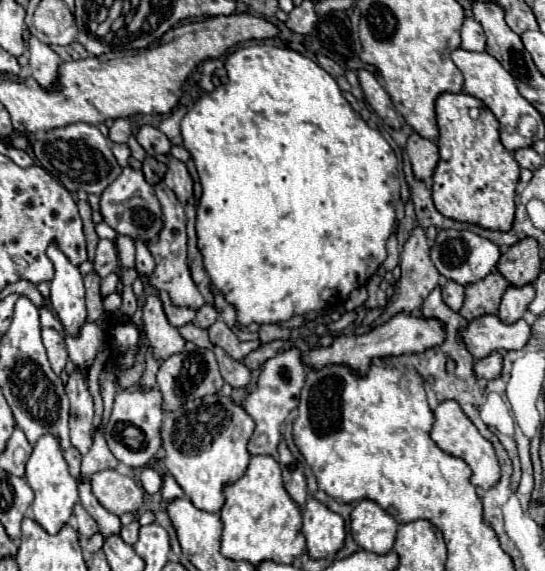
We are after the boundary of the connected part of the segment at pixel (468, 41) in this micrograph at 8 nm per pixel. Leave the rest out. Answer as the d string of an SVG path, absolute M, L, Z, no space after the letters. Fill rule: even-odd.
M466 18L462 24L462 44L460 48L472 50L472 52L482 52L486 46L486 36L482 34L482 26L474 22L474 18Z

